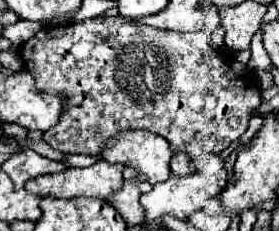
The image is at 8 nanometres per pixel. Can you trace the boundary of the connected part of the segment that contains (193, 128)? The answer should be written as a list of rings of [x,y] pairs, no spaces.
[[[95,17],[37,31],[21,47],[21,59],[39,89],[69,99],[59,123],[43,133],[43,141],[63,153],[101,155],[111,139],[135,129],[147,129],[167,137],[175,153],[183,151],[189,157],[211,151],[221,153],[247,131],[249,115],[261,103],[257,75],[249,69],[247,83],[247,69],[239,63],[227,63],[221,53],[213,51],[205,31],[165,31],[123,17]]]

